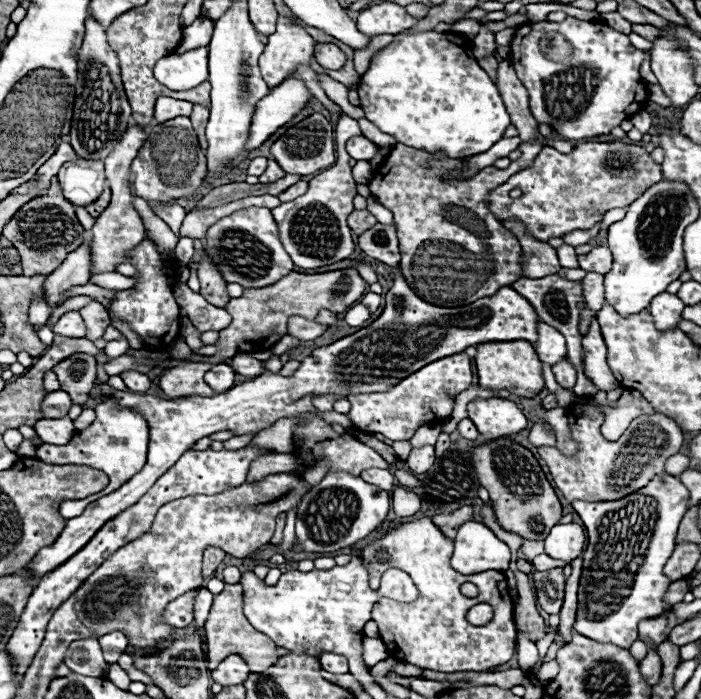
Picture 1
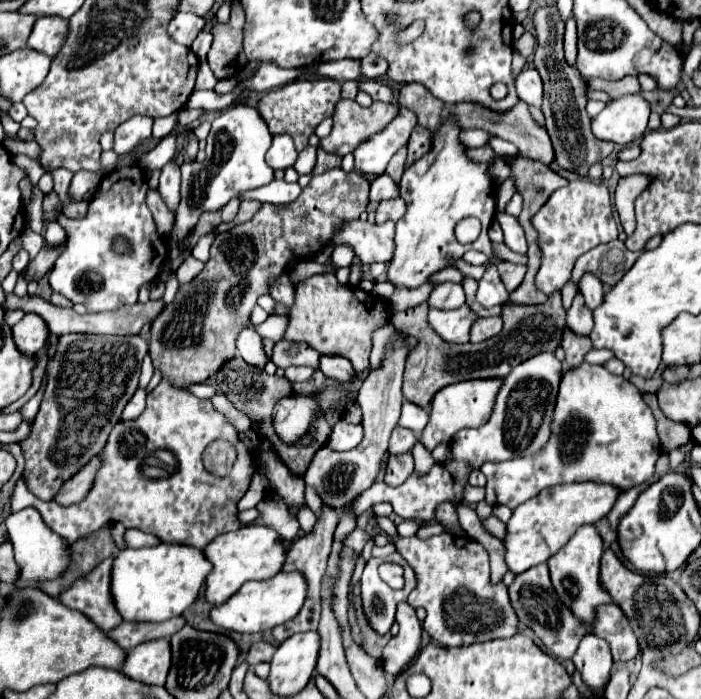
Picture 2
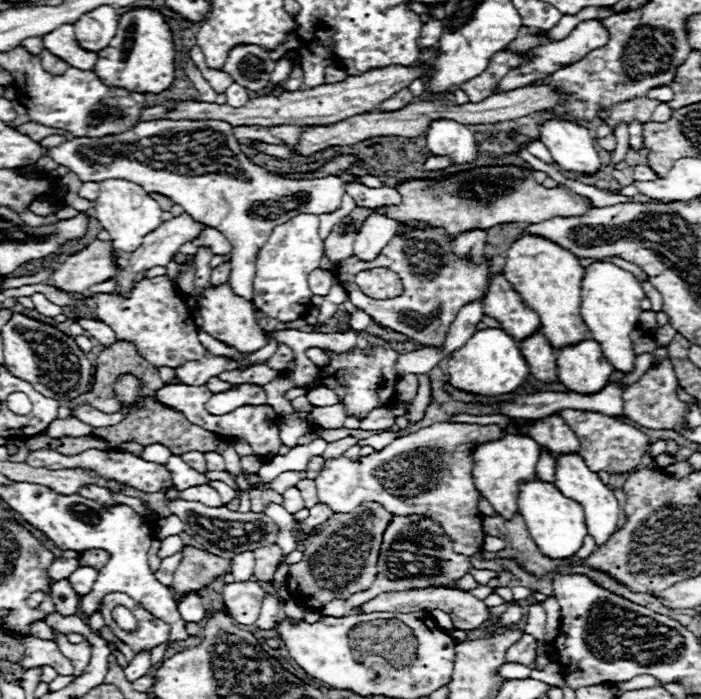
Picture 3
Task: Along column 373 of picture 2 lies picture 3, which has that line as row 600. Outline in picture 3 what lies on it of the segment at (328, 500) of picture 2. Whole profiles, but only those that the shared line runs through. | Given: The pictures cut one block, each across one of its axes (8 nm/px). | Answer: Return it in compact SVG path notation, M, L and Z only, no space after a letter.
M422 588L422 590L404 590L404 592L384 592L366 604L362 604L362 612L418 612L418 610L434 610L440 608L452 616L452 622L460 630L478 630L490 622L496 622L498 616L490 612L484 600L476 600L472 594L454 590L454 588Z

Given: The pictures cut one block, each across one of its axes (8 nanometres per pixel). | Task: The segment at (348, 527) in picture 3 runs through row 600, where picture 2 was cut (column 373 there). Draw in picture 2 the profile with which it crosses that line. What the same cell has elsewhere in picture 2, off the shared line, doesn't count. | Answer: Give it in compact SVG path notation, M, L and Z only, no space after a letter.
M314 274L298 282L294 288L292 306L276 302L274 314L288 316L288 326L284 332L286 340L306 342L320 354L340 354L352 362L356 372L368 368L368 356L372 348L370 336L390 318L390 312L382 298L366 294L364 290L354 286L338 284L334 274Z

